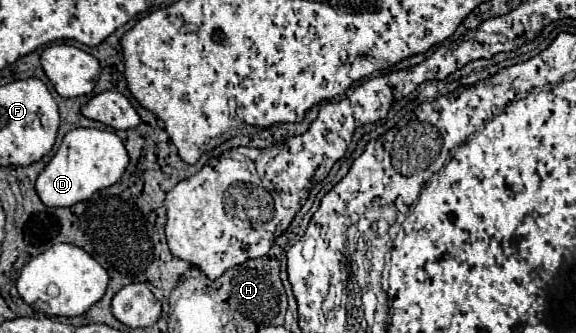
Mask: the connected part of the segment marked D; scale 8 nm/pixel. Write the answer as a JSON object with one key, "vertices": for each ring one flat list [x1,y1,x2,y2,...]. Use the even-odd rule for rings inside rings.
{"vertices":[[75,128,61,140,51,162,43,168,35,182,35,190,45,206,73,206,91,198,97,190,115,184,129,164,123,142,115,132,97,128]]}

